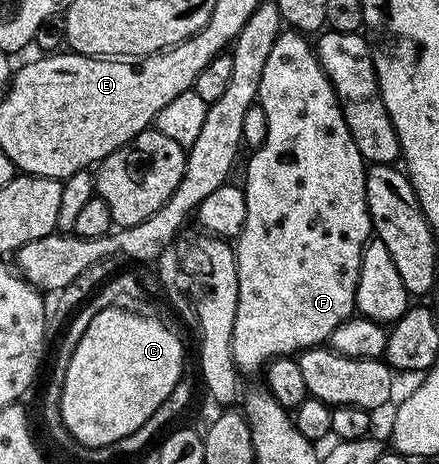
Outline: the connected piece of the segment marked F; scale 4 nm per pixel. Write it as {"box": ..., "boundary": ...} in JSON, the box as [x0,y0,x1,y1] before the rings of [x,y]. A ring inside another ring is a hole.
{"box":[232,30,372,373],"boundary":[[[283,30],[278,35],[278,41],[268,53],[268,62],[264,66],[264,74],[260,77],[260,90],[258,91],[257,104],[262,107],[268,118],[268,134],[258,148],[253,149],[250,161],[246,164],[246,217],[242,233],[236,238],[236,255],[238,257],[238,305],[236,306],[236,326],[232,326],[232,358],[234,367],[246,372],[261,373],[266,365],[280,356],[294,356],[305,352],[307,348],[317,348],[325,345],[330,339],[332,330],[340,326],[340,322],[350,319],[355,315],[354,299],[356,286],[360,278],[360,262],[364,254],[364,246],[372,239],[370,215],[366,205],[366,170],[367,161],[362,159],[360,150],[356,150],[356,142],[348,130],[348,122],[344,122],[342,108],[334,93],[332,82],[328,74],[318,61],[315,45],[310,44],[305,35],[297,30]]]}

